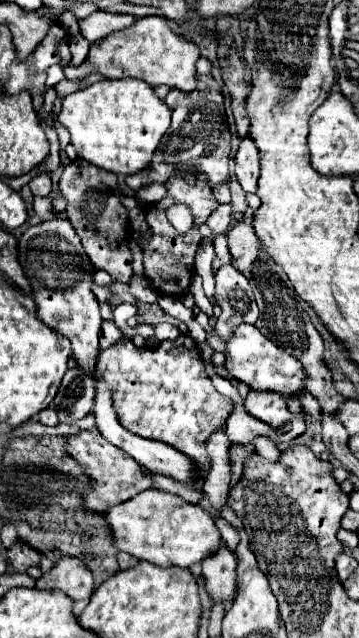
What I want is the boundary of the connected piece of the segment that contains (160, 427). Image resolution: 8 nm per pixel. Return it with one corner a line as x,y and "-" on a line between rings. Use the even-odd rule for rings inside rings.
183,334
175,342
161,342
157,348
145,350
135,350
131,340
115,342
101,352
97,374
111,386
113,406
119,422
127,430
181,450
199,468
209,472
205,442
213,430
225,428
227,418
233,412
233,400
219,394
211,384
191,336

